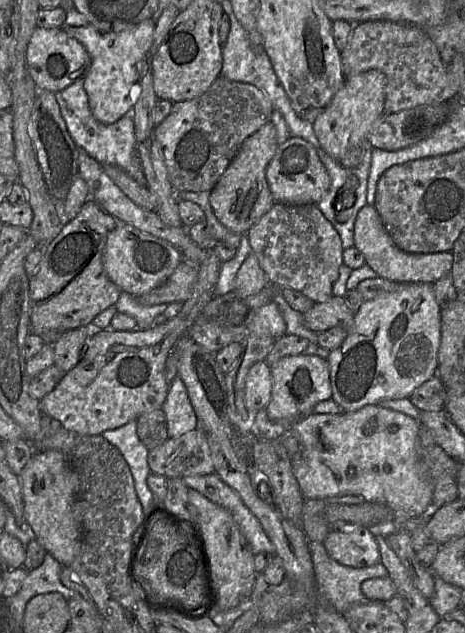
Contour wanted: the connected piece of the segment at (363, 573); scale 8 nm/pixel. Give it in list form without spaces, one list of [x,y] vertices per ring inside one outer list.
[[[307,539],[307,545],[311,555],[319,595],[335,608],[336,611],[344,614],[345,611],[354,604],[367,604],[371,601],[376,601],[370,600],[363,594],[361,584],[368,579],[388,576],[388,571],[381,562],[364,568],[347,567],[331,559],[327,554],[323,543]]]

